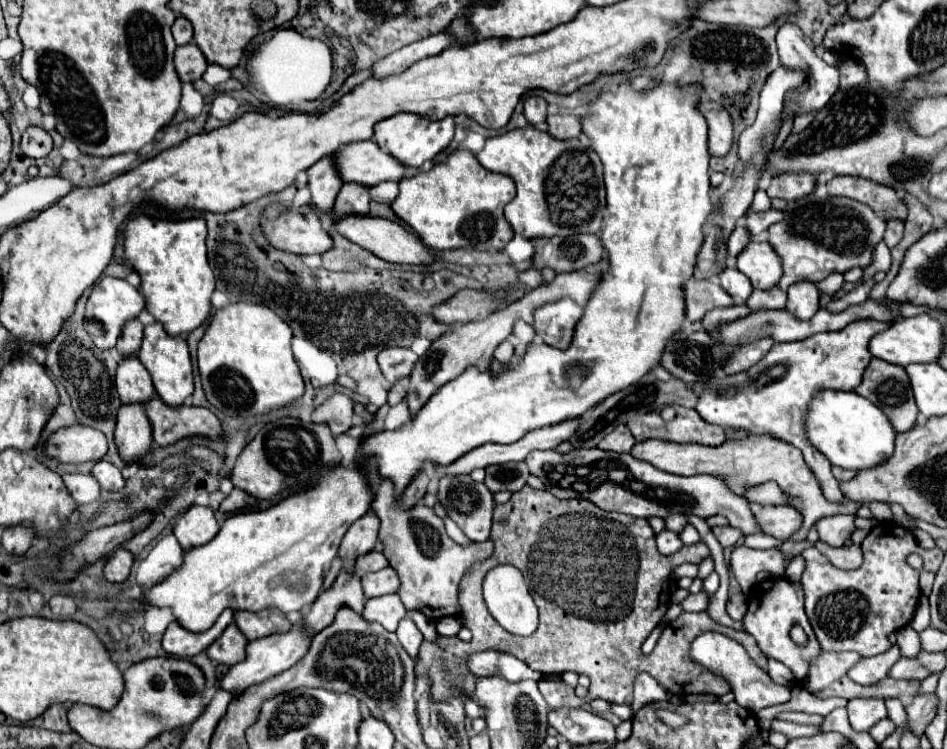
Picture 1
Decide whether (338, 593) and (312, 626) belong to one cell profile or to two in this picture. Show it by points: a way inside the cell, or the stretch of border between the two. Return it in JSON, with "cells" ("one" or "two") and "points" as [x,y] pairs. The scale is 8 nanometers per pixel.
{"cells":"one","points":[[319,606]]}

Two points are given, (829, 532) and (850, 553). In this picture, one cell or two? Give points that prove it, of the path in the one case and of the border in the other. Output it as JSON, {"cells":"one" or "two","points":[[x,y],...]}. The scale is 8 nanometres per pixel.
{"cells":"two","points":[[819,541],[826,542],[827,544],[830,544],[834,547],[844,546],[846,543],[849,542]]}

